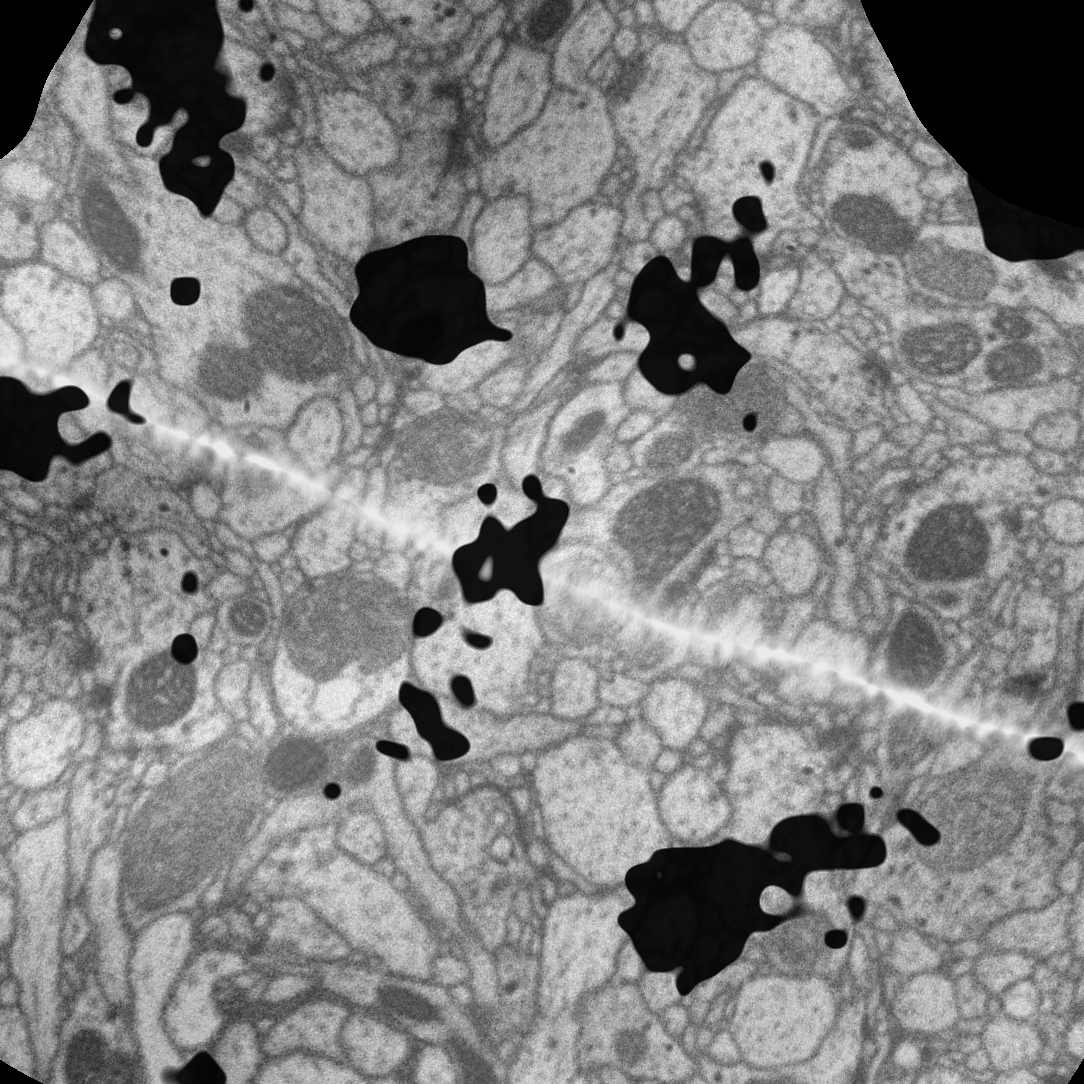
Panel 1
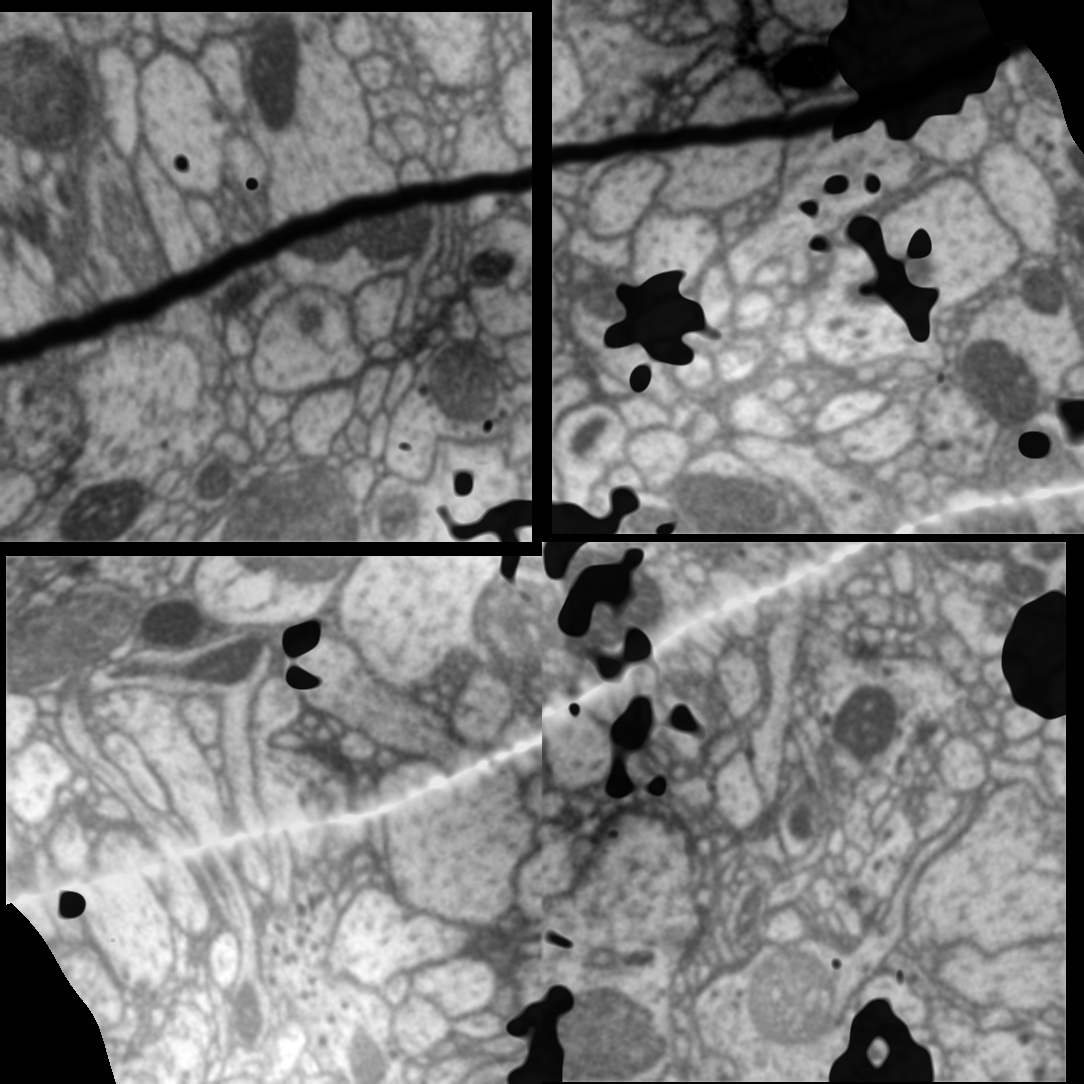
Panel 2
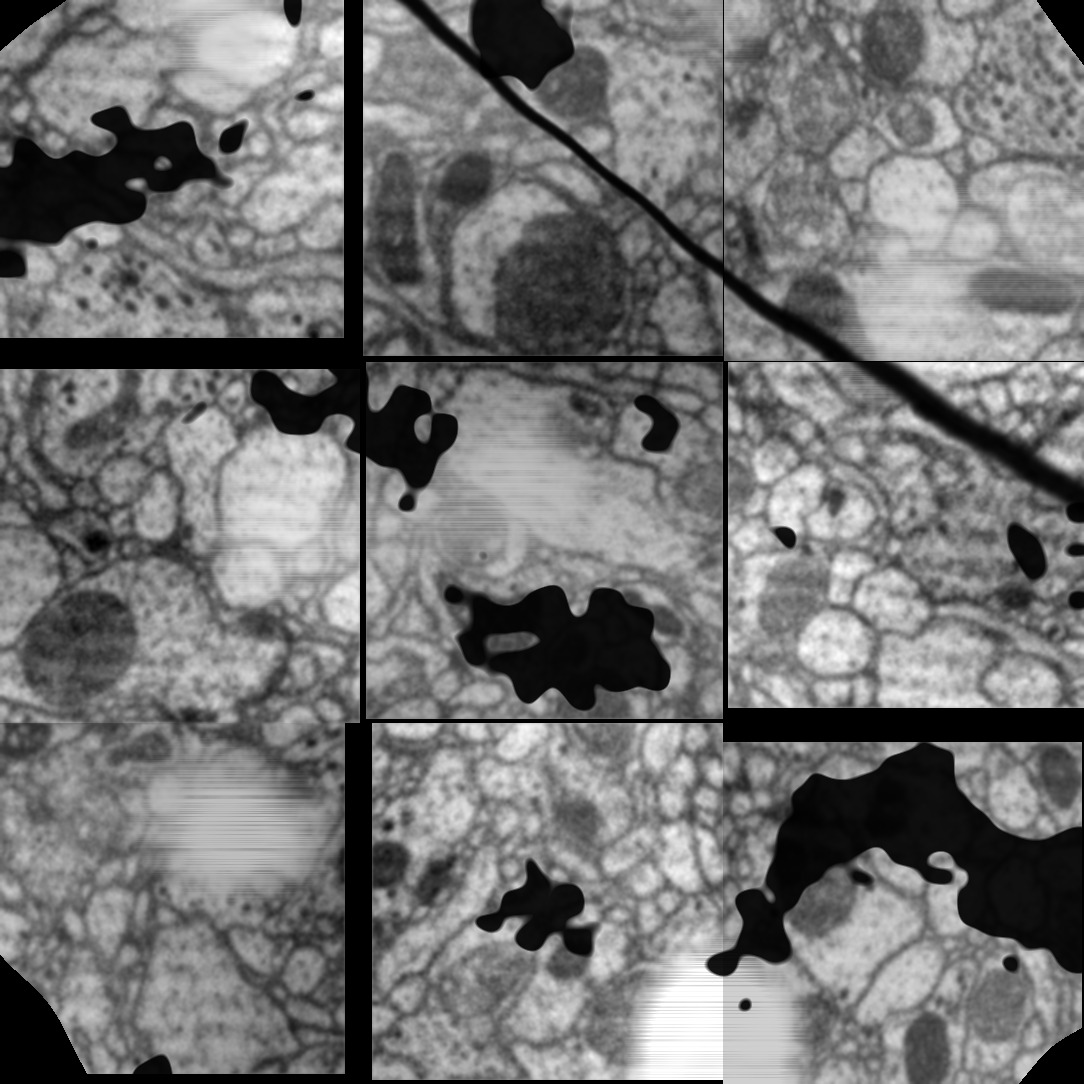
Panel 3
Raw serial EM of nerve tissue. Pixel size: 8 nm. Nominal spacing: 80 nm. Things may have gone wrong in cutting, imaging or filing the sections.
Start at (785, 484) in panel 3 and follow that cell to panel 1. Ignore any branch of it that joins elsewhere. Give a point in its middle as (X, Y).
(455, 367)

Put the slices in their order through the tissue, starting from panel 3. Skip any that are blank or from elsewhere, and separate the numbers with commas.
3, 2, 1

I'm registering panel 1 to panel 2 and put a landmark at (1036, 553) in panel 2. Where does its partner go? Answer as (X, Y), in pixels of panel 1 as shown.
(1004, 336)

